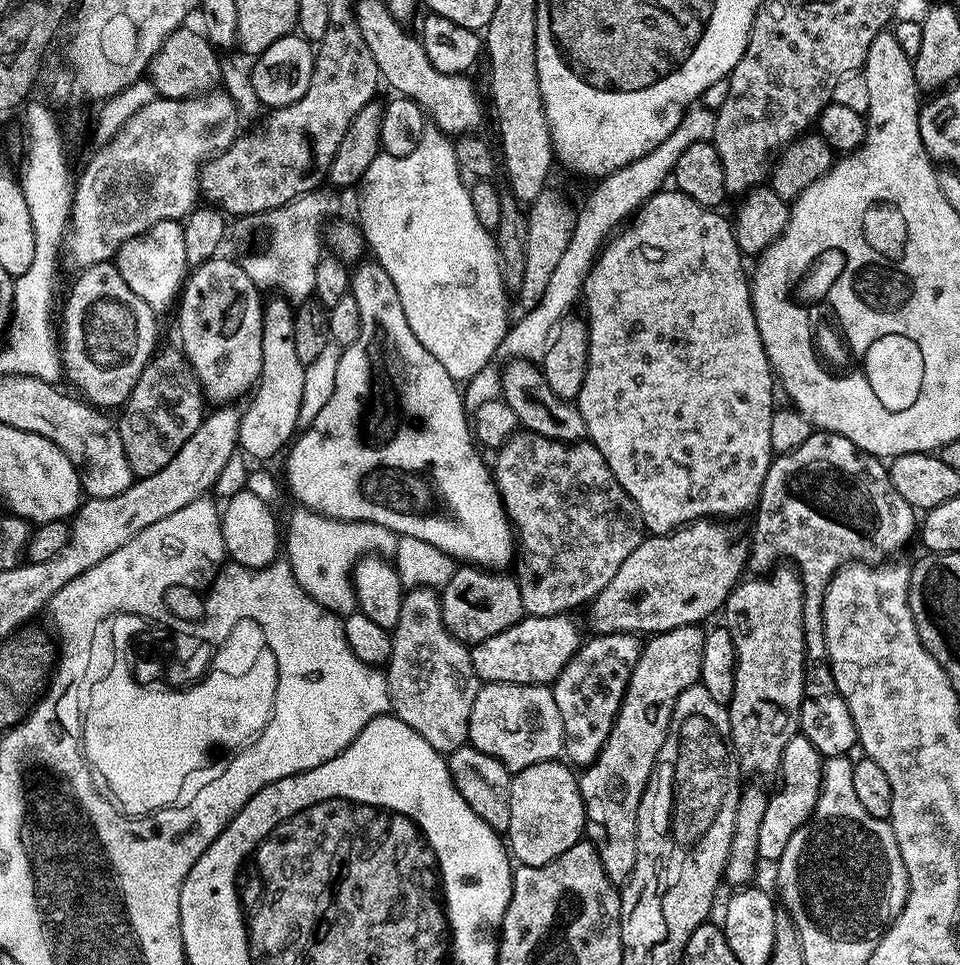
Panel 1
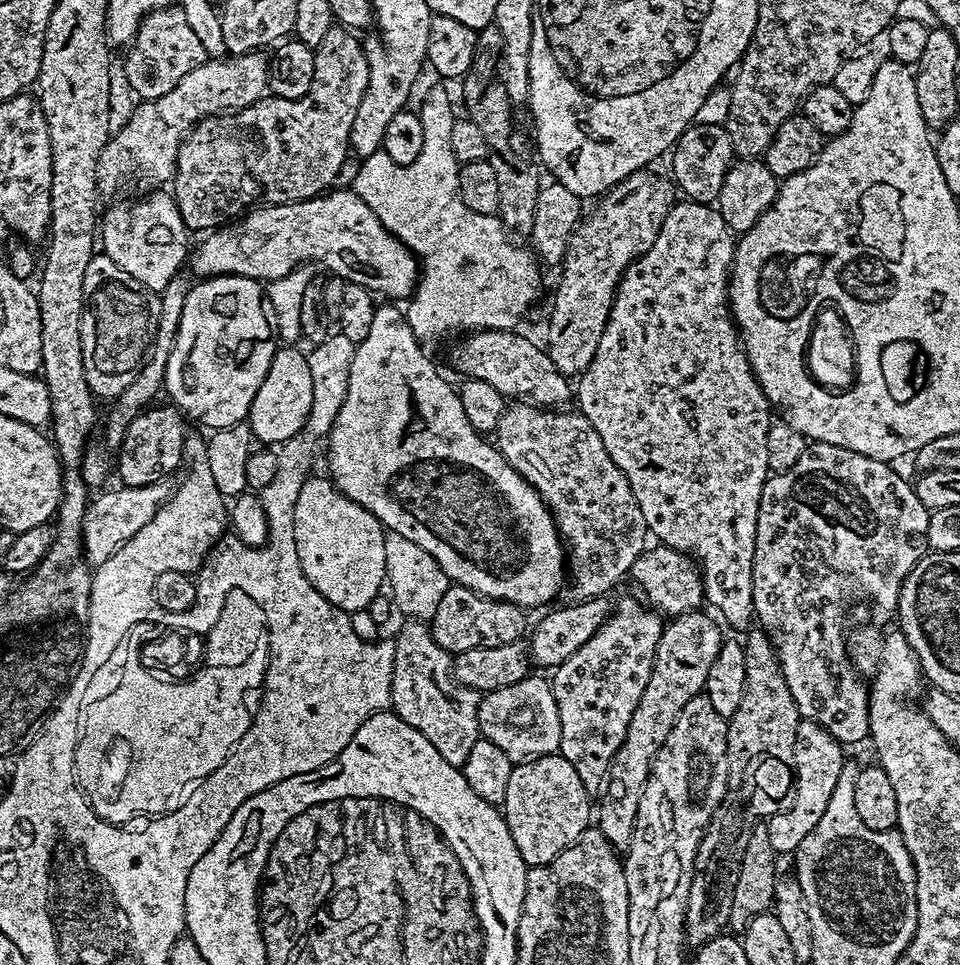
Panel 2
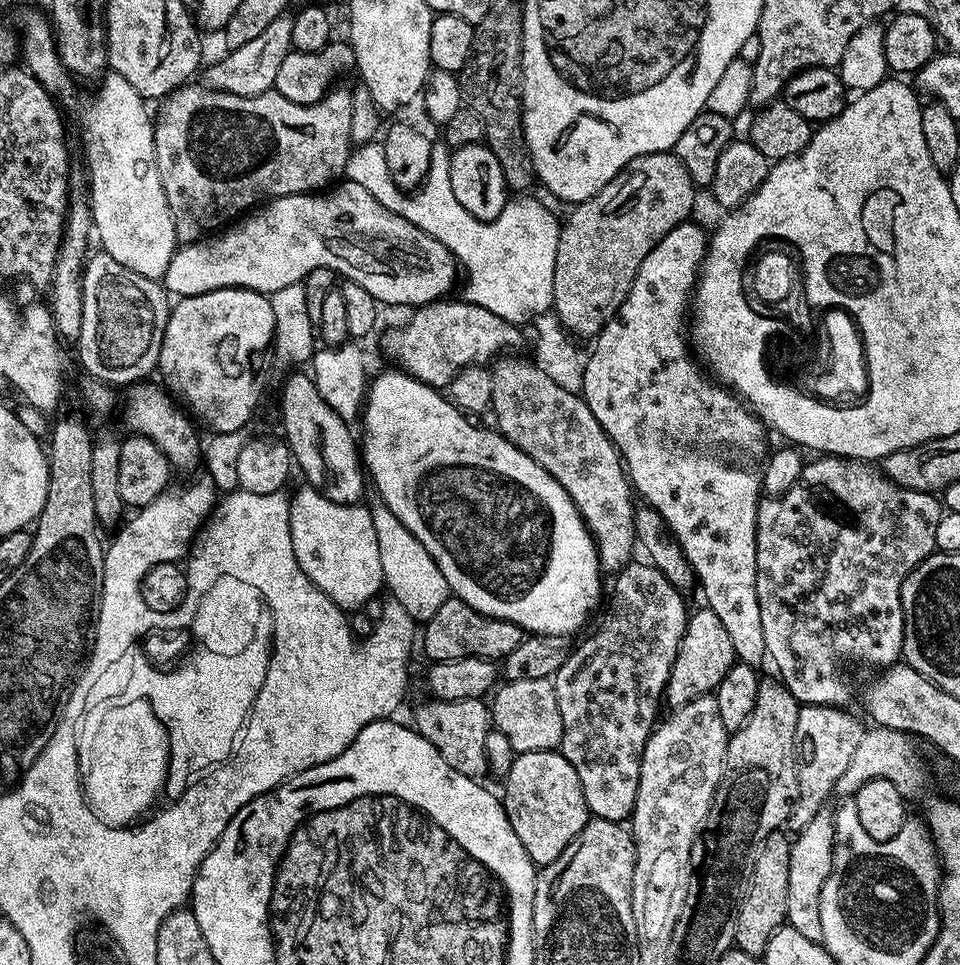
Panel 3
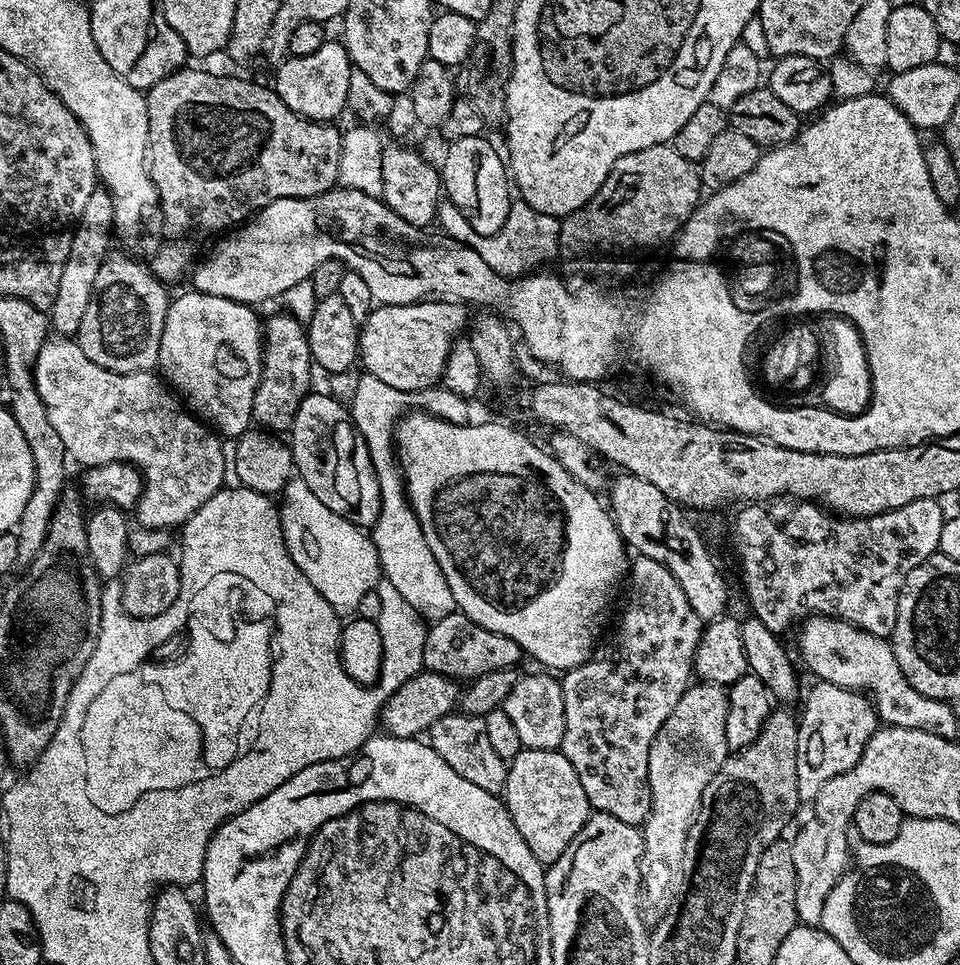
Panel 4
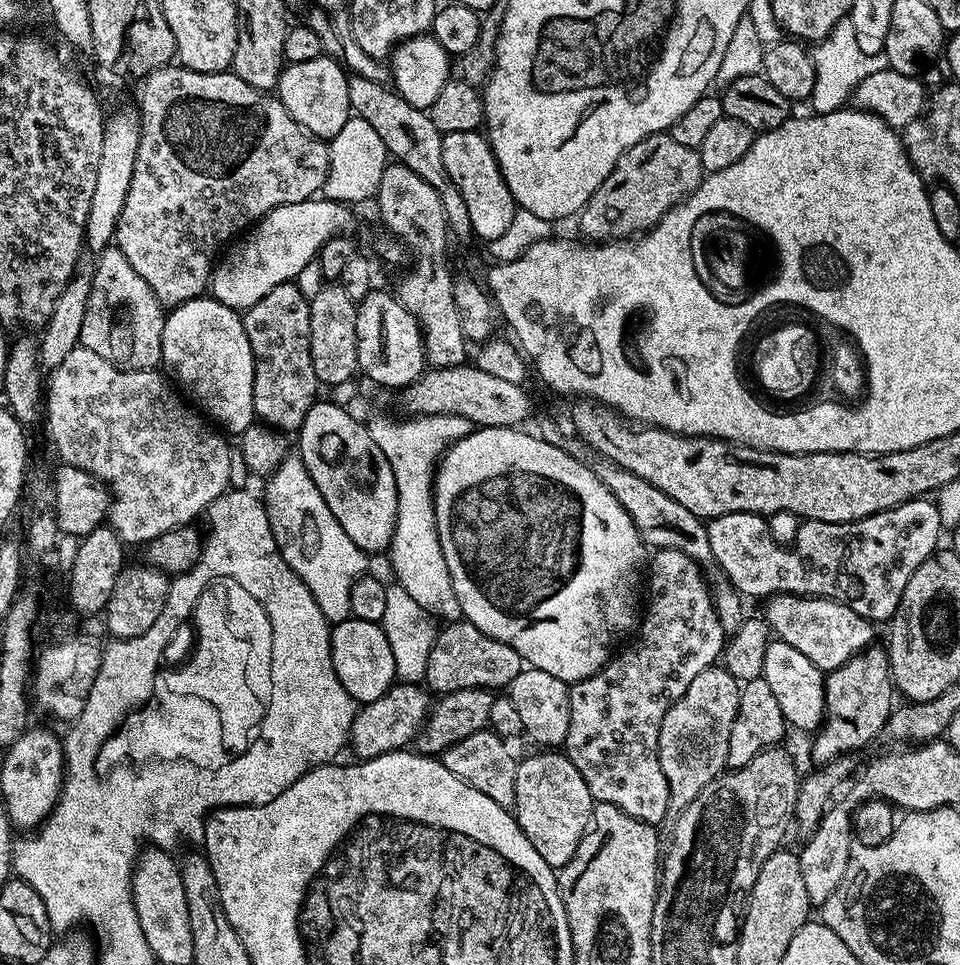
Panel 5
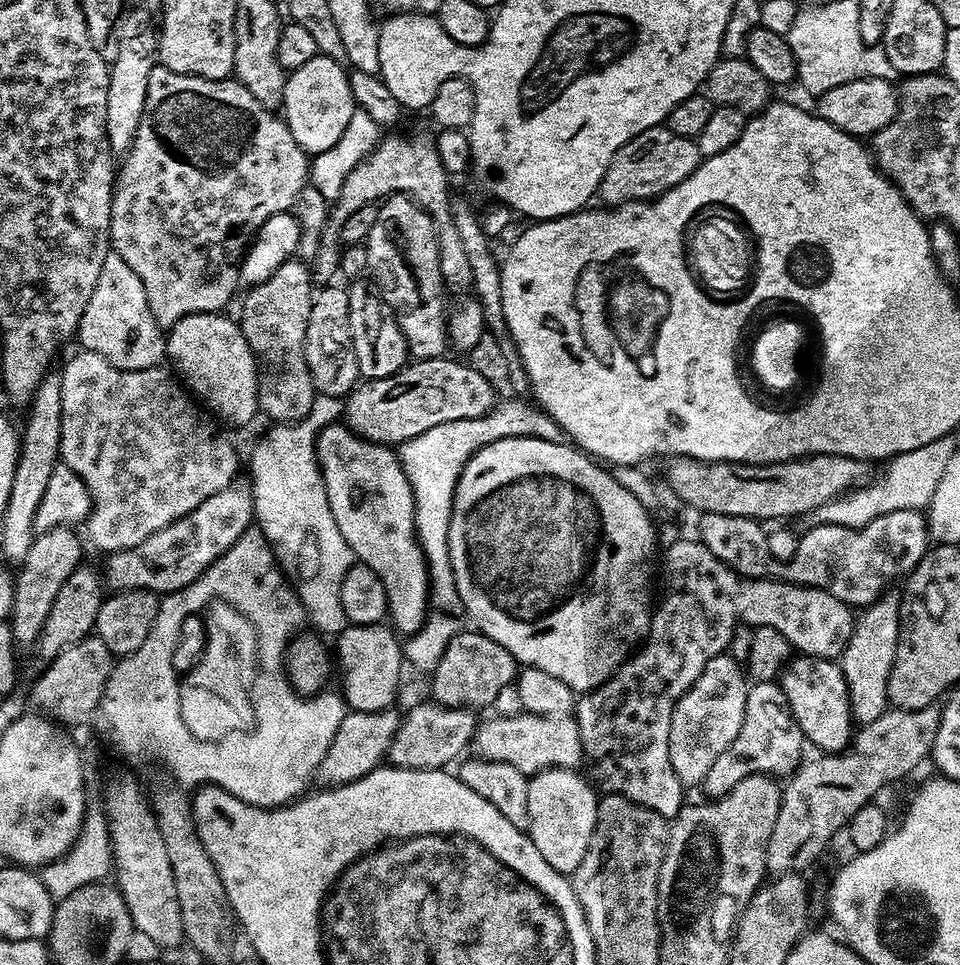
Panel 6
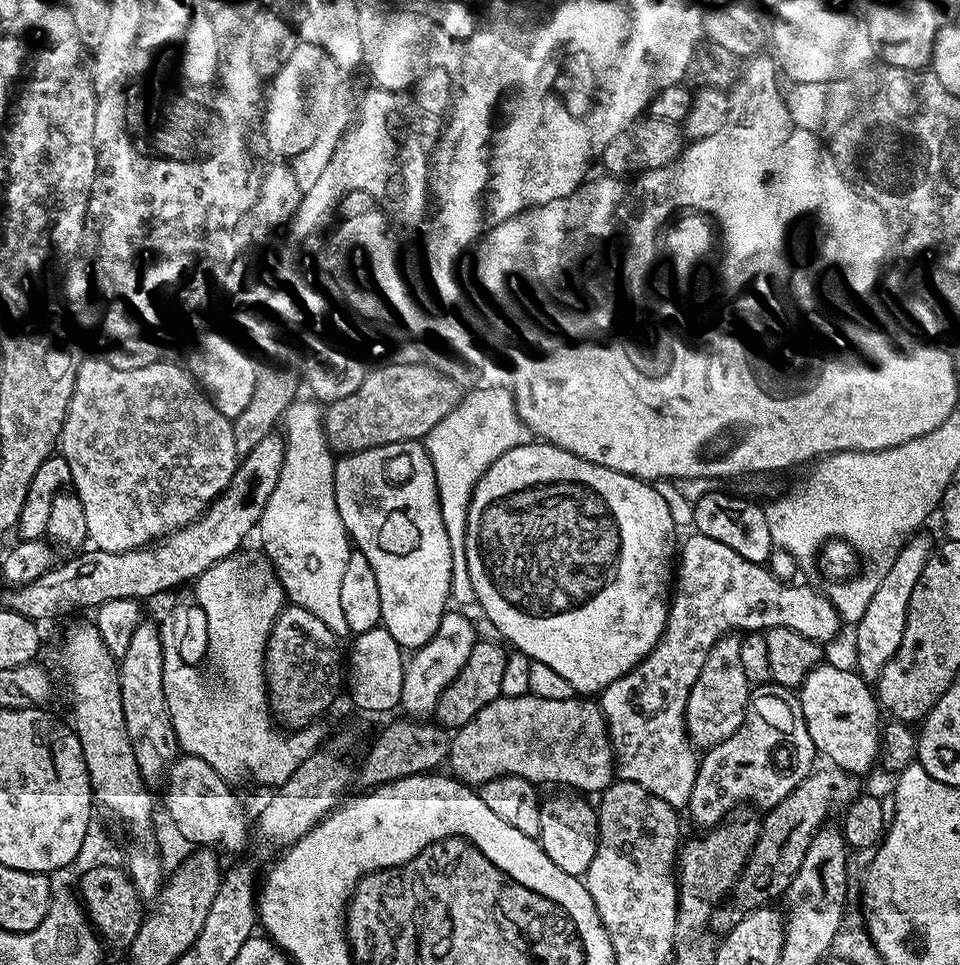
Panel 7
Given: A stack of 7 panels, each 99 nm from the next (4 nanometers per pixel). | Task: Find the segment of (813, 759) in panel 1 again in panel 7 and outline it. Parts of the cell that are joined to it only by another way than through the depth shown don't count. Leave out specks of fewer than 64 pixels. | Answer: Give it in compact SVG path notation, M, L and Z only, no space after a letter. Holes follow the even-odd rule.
M912 534L899 545L896 557L883 569L878 590L874 590L870 602L862 618L854 625L856 632L856 664L855 671L867 682L874 682L882 674L882 666L894 658L898 646L902 642L902 634L906 626L906 614L910 604L910 594L914 594L914 586L918 586L918 578L931 558L934 543L928 536Z

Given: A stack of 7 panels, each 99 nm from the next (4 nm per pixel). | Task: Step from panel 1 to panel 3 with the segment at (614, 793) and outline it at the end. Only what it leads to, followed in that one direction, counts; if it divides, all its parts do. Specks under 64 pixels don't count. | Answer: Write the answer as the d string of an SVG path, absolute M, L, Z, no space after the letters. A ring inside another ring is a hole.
M700 606L697 612L695 609L688 617L688 625L682 634L678 654L670 670L670 678L664 691L667 707L669 704L669 709L675 710L684 704L689 704L694 698L715 693L722 678L726 676L726 670L730 670L735 663L737 658L734 646L718 614L714 614L714 610L710 610L707 606Z

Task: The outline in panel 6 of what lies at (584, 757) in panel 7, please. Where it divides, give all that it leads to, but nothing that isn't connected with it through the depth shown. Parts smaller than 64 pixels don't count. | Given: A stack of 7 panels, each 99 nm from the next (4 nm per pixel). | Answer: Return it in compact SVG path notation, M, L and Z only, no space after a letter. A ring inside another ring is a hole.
M524 711L520 716L493 715L491 719L481 719L477 723L470 745L479 759L506 762L506 766L522 770L522 774L529 778L548 768L576 770L585 763L582 734L571 715L535 716Z

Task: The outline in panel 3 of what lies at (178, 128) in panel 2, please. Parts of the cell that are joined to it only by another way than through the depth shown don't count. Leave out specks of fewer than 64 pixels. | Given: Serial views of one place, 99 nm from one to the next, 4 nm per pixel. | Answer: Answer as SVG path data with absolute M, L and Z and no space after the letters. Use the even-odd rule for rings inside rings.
M285 14L274 18L258 38L246 42L246 46L231 49L217 64L212 64L203 69L203 83L209 88L216 88L219 92L242 94L243 96L257 96L263 92L275 89L278 69L282 66L286 54L293 51L291 32L294 31L292 16ZM208 68L208 69L207 69Z

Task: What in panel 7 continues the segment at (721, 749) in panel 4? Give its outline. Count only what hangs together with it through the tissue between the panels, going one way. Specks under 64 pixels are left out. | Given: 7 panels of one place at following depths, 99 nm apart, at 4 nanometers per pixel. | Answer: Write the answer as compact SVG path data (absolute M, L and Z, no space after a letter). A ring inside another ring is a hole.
M736 634L723 636L708 651L706 662L702 662L702 670L690 690L690 698L686 702L686 730L688 731L688 741L691 742L693 749L707 750L718 746L718 742L730 738L730 734L734 734L734 730L738 730L738 726L742 726L744 712L748 709L750 699L750 691L748 692L750 683L745 671L742 670L740 639L741 637Z

